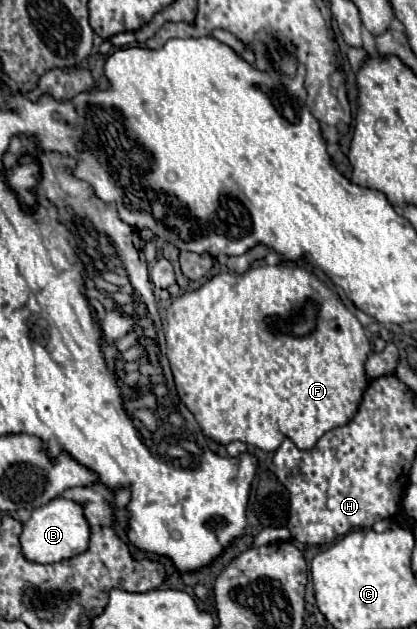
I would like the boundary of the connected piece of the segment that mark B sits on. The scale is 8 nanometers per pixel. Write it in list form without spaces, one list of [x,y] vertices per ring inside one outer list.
[[[57,497],[51,499],[47,505],[33,511],[29,521],[23,525],[23,533],[19,537],[21,541],[21,553],[27,557],[27,561],[35,563],[57,563],[69,557],[75,557],[87,549],[89,543],[89,525],[83,517],[81,505],[75,501]]]

